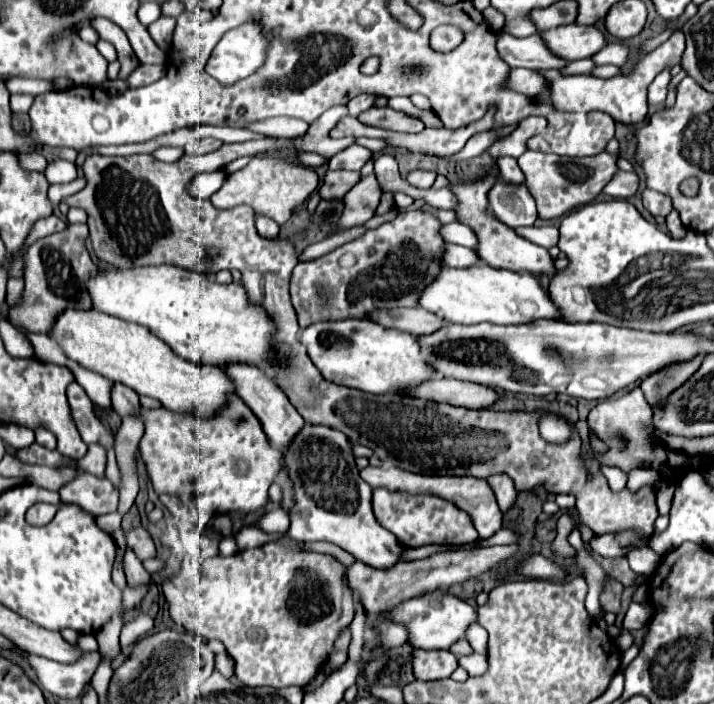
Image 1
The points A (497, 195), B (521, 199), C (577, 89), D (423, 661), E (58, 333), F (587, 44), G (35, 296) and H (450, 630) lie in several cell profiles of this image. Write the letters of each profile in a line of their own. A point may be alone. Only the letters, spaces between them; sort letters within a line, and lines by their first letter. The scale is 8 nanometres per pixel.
A B
C
D
E
F
G
H

